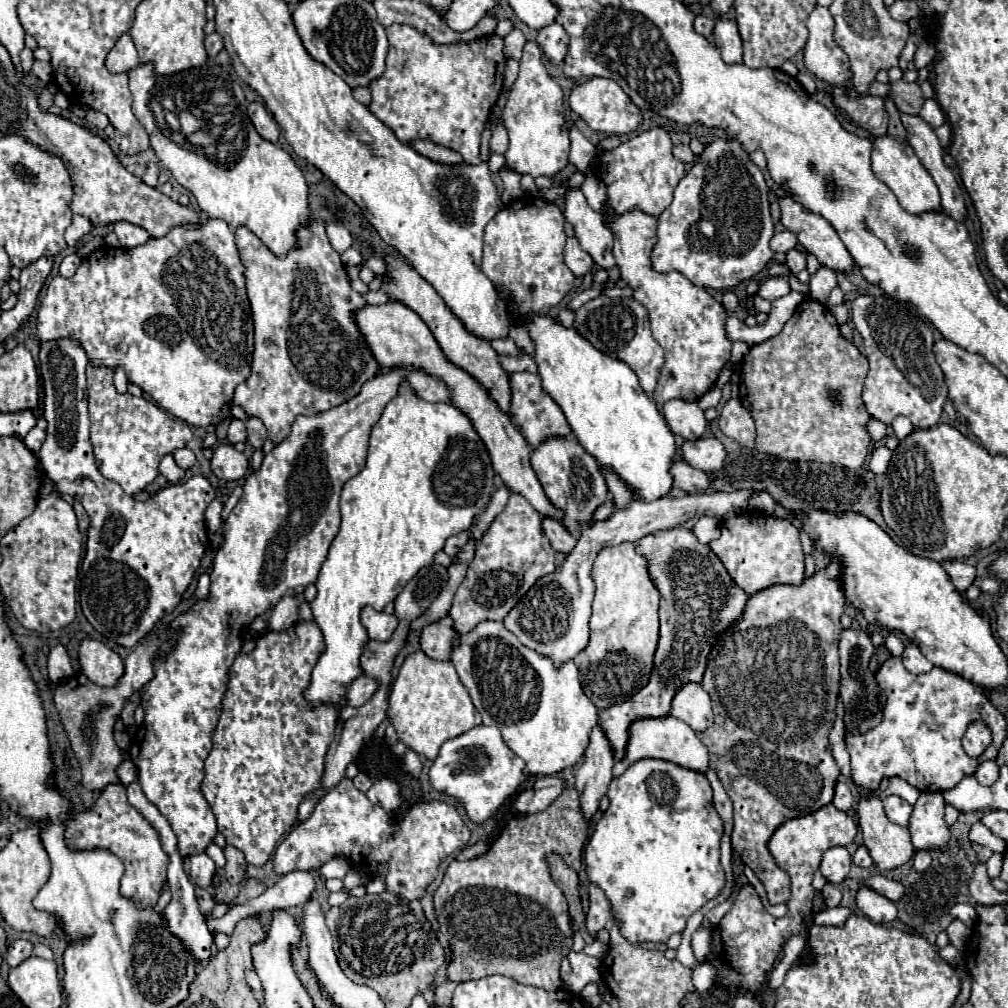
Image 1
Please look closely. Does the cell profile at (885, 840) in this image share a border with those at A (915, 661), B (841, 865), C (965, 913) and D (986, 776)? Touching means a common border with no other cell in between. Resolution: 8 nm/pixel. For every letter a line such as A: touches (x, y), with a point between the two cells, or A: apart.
A: apart
B: apart
C: apart
D: apart

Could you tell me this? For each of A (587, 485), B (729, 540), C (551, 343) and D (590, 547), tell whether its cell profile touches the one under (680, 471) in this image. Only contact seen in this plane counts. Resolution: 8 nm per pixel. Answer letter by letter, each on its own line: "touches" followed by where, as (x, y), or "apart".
A: apart
B: apart
C: touches (671, 475)
D: touches (695, 492)

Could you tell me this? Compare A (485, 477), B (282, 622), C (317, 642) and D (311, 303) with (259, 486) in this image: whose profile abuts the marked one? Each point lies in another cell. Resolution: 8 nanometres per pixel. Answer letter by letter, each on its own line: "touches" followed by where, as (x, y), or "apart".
A: touches (366, 457)
B: touches (281, 598)
C: touches (212, 747)
D: touches (325, 410)

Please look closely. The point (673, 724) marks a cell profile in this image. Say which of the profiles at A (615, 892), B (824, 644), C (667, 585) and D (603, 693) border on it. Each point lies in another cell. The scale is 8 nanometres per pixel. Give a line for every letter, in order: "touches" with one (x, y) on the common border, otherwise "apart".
A: touches (662, 760)
B: touches (704, 746)
C: touches (630, 723)
D: apart

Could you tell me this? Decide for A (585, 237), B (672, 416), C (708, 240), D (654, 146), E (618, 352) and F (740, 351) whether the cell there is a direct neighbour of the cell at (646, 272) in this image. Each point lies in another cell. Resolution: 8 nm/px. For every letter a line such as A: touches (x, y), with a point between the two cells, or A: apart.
A: touches (603, 221)
B: touches (679, 398)
C: touches (671, 270)
D: touches (610, 205)
E: touches (654, 340)
F: touches (730, 353)

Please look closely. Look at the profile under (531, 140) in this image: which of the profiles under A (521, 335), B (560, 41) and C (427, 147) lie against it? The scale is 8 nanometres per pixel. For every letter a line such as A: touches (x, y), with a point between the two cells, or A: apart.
A: apart
B: touches (540, 48)
C: apart

